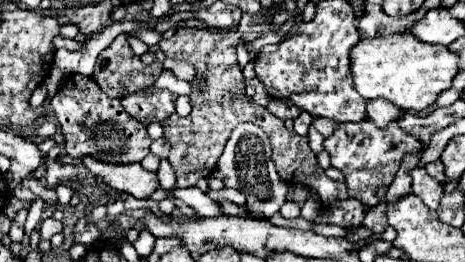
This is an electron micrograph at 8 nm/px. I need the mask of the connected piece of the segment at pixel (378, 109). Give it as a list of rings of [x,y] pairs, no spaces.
[[[371,100],[369,102],[369,120],[377,120],[379,126],[387,126],[389,122],[397,120],[401,114],[401,108],[395,108],[387,100]]]

